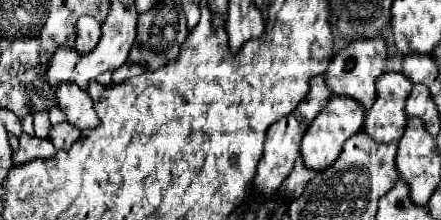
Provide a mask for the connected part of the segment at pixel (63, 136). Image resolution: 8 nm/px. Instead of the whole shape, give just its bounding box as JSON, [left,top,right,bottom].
[49,122,81,148]

